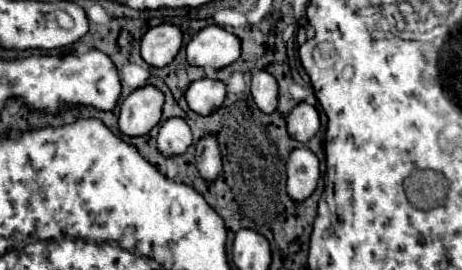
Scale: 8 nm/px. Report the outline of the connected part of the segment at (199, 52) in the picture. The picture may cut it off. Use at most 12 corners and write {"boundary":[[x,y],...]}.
{"boundary":[[221,26],[187,44],[195,66],[225,68],[241,56],[241,40]]}

